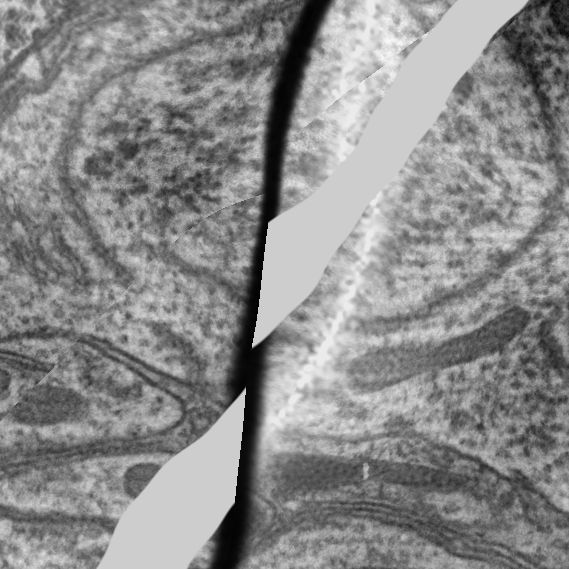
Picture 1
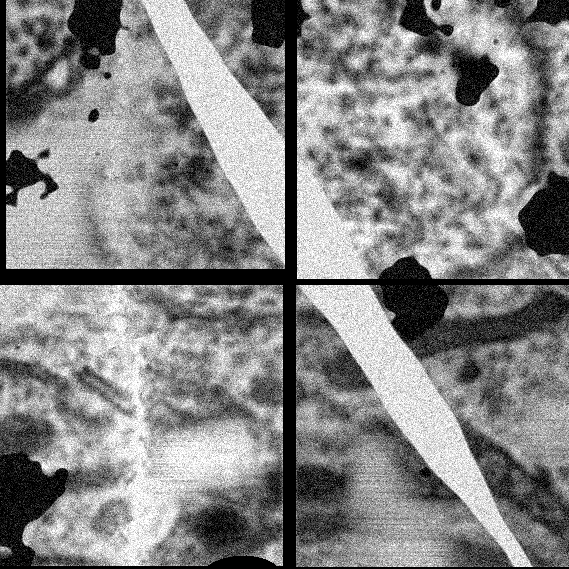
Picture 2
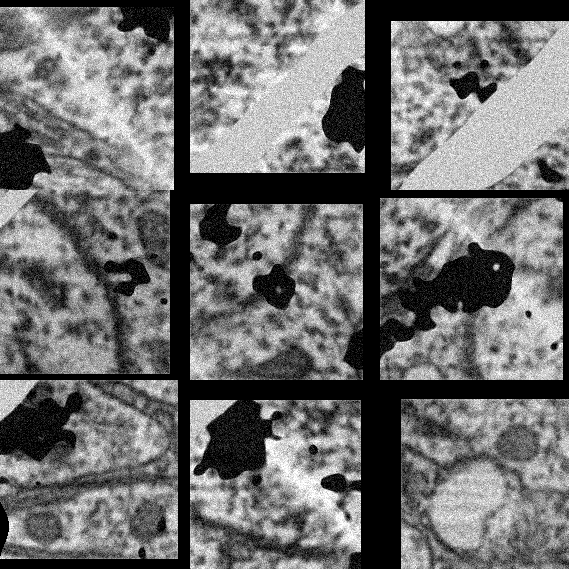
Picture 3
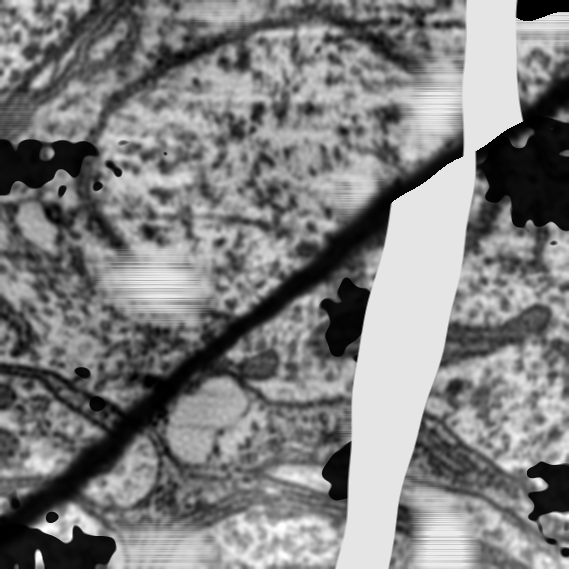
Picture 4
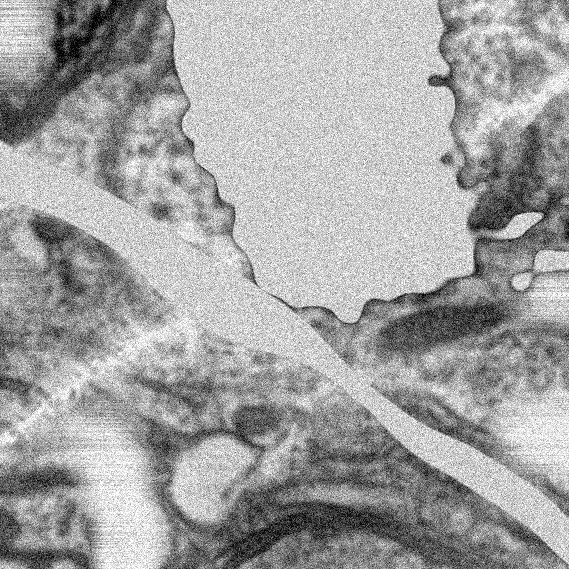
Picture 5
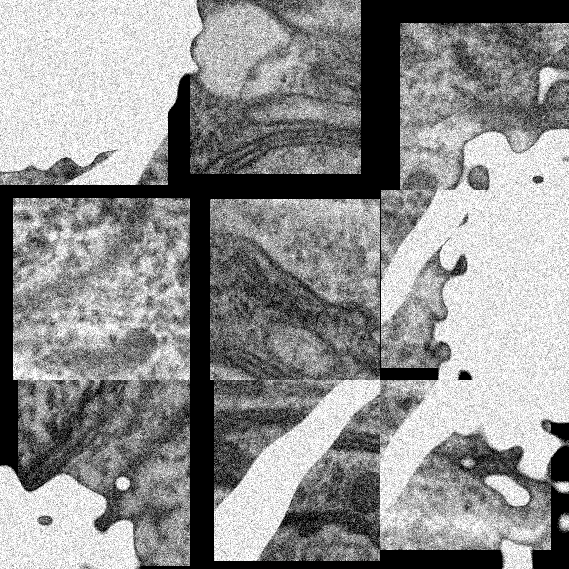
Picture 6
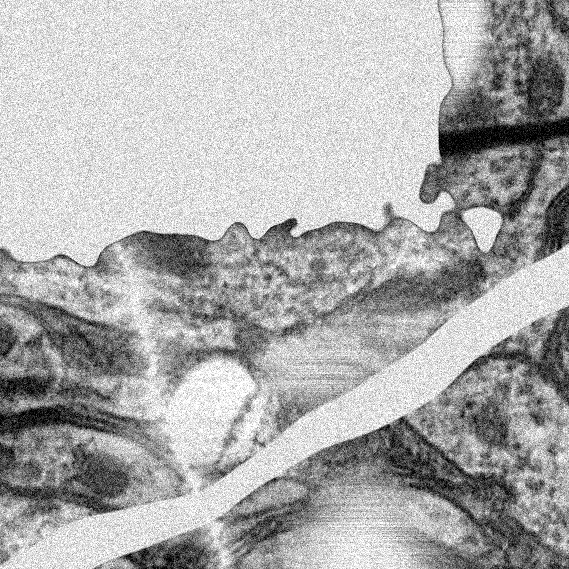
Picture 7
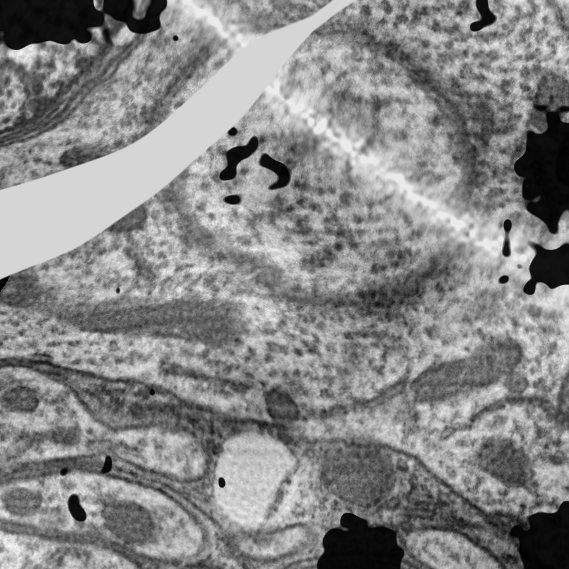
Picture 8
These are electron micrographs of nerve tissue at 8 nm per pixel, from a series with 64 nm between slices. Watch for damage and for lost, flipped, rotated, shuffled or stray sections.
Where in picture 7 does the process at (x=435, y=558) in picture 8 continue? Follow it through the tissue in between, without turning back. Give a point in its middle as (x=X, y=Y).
(x=436, y=517)

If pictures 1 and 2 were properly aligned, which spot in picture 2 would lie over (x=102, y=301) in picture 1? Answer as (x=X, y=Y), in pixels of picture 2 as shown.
(x=93, y=310)

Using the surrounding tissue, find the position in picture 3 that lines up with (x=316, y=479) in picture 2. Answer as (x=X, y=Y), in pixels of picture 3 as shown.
(x=549, y=537)

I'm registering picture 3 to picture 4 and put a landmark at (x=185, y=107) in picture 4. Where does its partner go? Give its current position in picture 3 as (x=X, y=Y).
(x=549, y=248)

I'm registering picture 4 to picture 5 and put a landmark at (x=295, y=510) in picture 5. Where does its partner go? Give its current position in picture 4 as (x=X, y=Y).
(x=248, y=486)

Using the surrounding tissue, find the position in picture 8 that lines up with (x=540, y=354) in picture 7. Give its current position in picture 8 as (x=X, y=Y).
(x=557, y=399)

